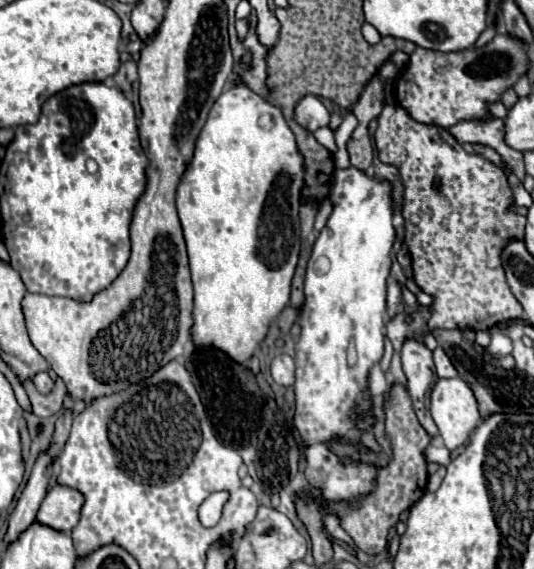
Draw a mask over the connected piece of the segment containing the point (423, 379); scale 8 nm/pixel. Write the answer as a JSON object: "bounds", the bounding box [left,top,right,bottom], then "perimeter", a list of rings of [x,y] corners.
{"bounds":[401,337,439,439],"perimeter":[[[409,337],[401,349],[401,359],[403,359],[405,377],[407,377],[407,389],[411,393],[417,419],[423,425],[423,429],[431,435],[431,439],[435,439],[439,437],[439,433],[429,413],[429,393],[437,383],[437,377],[433,371],[433,353],[425,345]]]}

